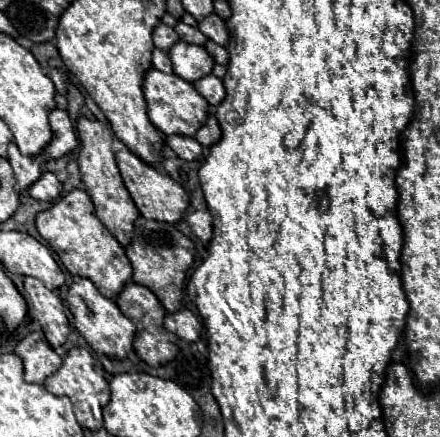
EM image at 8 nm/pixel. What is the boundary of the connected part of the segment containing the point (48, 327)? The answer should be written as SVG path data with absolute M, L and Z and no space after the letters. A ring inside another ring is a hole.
M24 278L24 297L27 301L29 316L32 320L40 322L46 340L50 346L64 356L66 352L62 350L62 344L68 338L70 332L70 322L66 316L66 308L52 290L48 290L38 278Z

